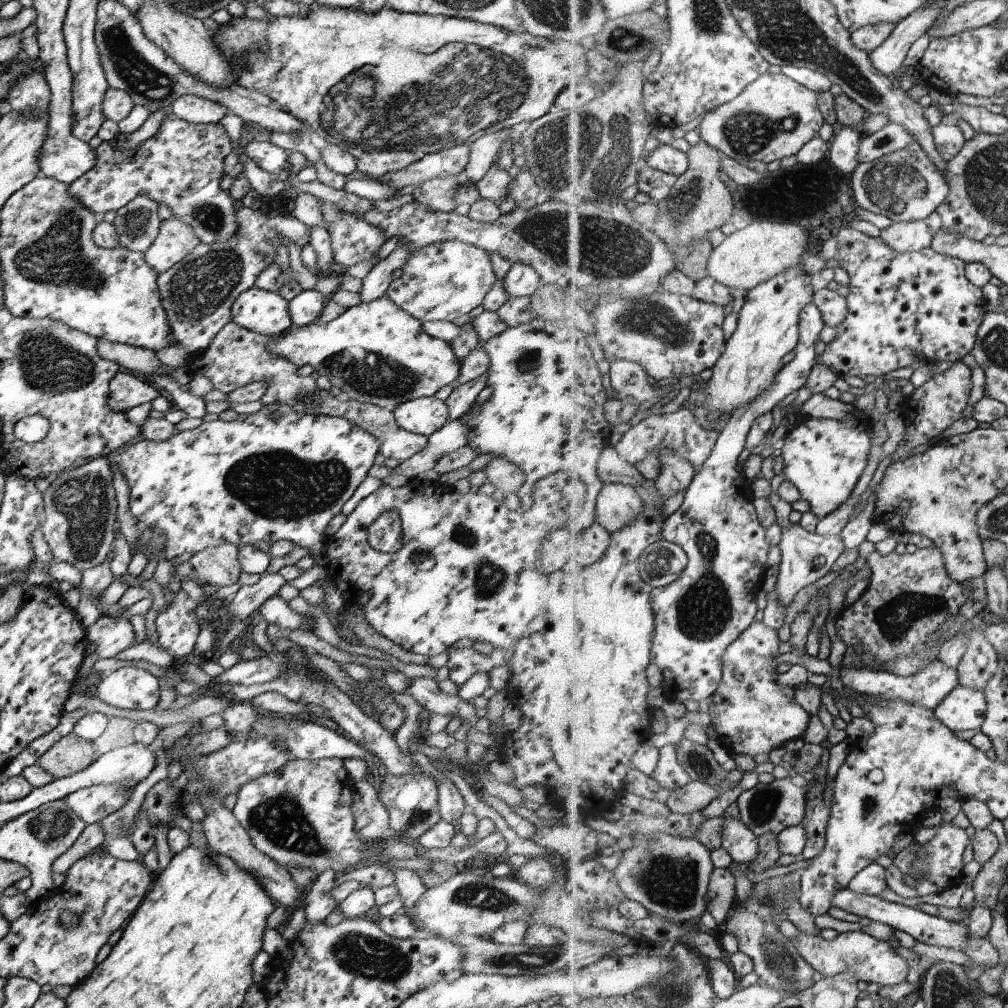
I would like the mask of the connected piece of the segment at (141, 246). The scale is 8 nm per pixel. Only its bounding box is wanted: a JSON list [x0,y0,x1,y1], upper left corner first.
[112,195,159,254]

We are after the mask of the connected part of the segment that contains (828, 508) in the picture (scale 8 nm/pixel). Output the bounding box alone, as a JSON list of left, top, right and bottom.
[780,410,872,520]

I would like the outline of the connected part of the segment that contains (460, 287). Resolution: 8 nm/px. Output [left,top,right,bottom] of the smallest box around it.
[386,240,496,322]

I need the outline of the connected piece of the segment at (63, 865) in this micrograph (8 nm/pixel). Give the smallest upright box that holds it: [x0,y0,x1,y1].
[51,822,105,874]

